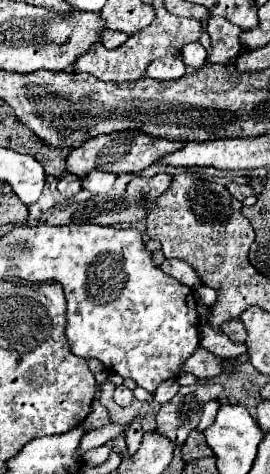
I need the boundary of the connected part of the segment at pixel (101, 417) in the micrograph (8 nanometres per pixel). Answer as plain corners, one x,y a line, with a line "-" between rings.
94,400
92,402
92,408
90,408
90,414
86,416
86,420
82,422
82,430
84,432
92,432
92,430
98,430
98,428
104,428
112,424
112,418
110,418
110,412
106,406
100,404
100,400

